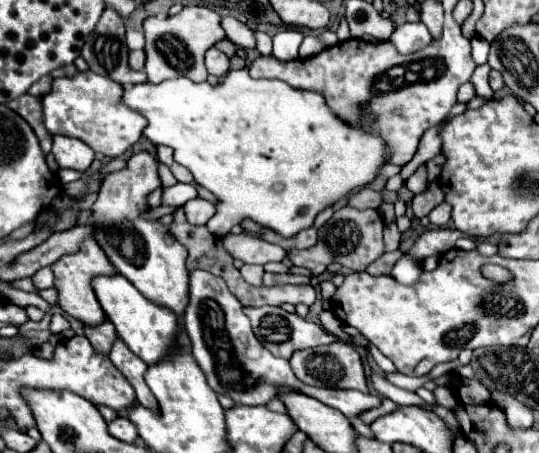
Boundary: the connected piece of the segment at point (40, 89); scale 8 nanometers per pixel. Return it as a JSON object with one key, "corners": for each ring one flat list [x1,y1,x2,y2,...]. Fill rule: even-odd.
{"corners":[[45,75,45,77,41,77,37,83,33,83,27,93,37,95,37,97,43,97,43,95,47,95,47,93,51,91,51,83,53,83,53,77,51,77,51,75]]}

